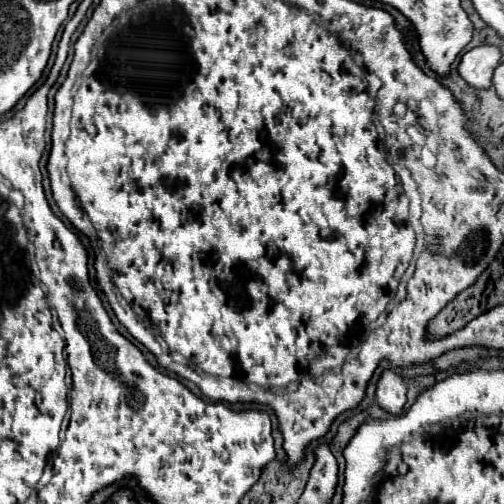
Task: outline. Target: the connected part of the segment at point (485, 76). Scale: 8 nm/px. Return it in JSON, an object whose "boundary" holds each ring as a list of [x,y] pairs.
{"boundary":[[[481,44],[461,56],[457,70],[459,76],[473,88],[491,88],[493,70],[497,68],[499,60],[501,60],[501,52],[497,46]]]}

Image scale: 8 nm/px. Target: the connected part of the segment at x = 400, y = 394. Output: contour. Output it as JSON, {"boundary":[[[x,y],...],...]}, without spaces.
{"boundary":[[[383,370],[379,382],[377,382],[377,402],[391,414],[399,414],[405,406],[405,394],[407,386],[405,380],[393,372],[393,370]]]}

